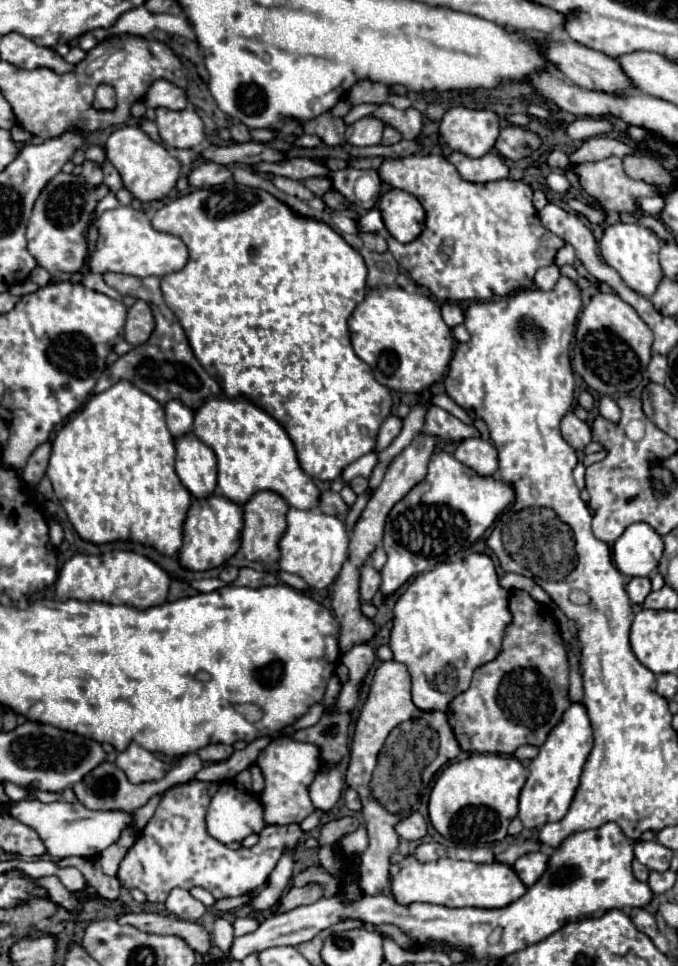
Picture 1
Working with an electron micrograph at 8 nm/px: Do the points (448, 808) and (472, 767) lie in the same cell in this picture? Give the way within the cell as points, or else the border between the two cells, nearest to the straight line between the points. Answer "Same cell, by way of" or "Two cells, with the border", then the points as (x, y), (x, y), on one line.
Same cell, by way of (457, 785)

